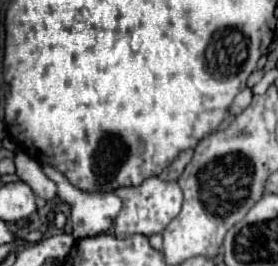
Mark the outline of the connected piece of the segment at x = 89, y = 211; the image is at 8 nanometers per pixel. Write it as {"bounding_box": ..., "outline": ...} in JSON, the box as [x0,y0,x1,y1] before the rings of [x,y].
{"bounding_box":[41,165,123,239],"outline":[[[41,165],[45,175],[55,181],[59,189],[59,197],[71,205],[71,221],[73,221],[73,237],[83,239],[91,235],[105,233],[117,213],[121,211],[123,201],[115,193],[85,193],[79,191],[69,183],[67,177],[63,177],[55,167]]]}

